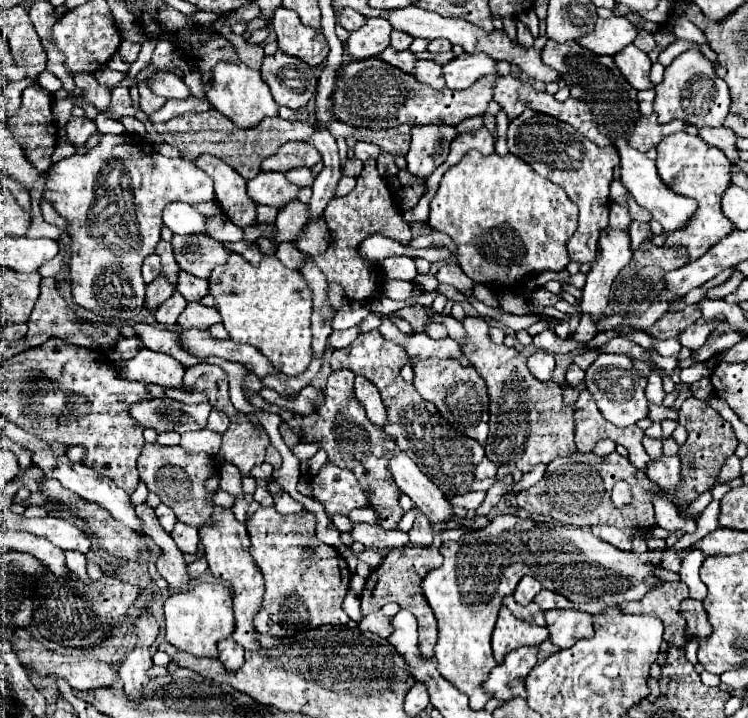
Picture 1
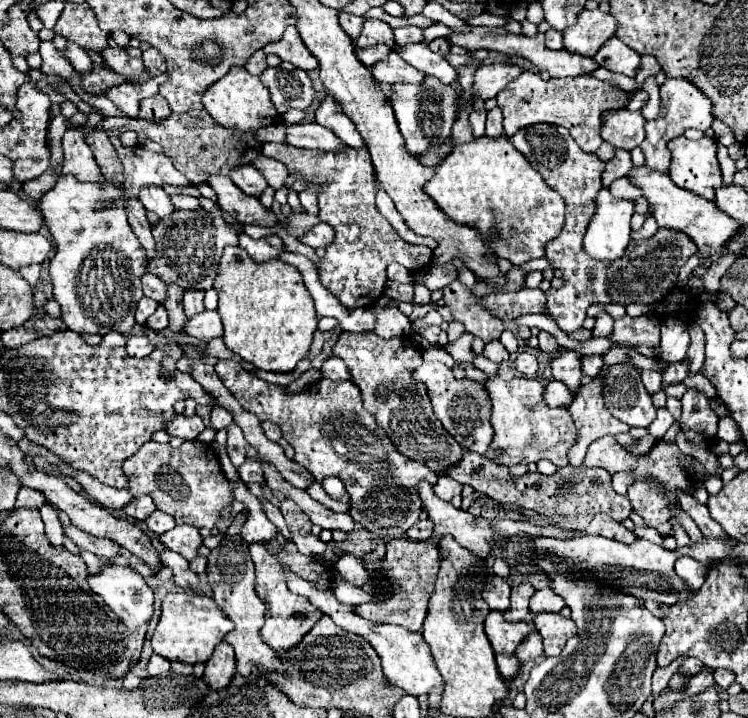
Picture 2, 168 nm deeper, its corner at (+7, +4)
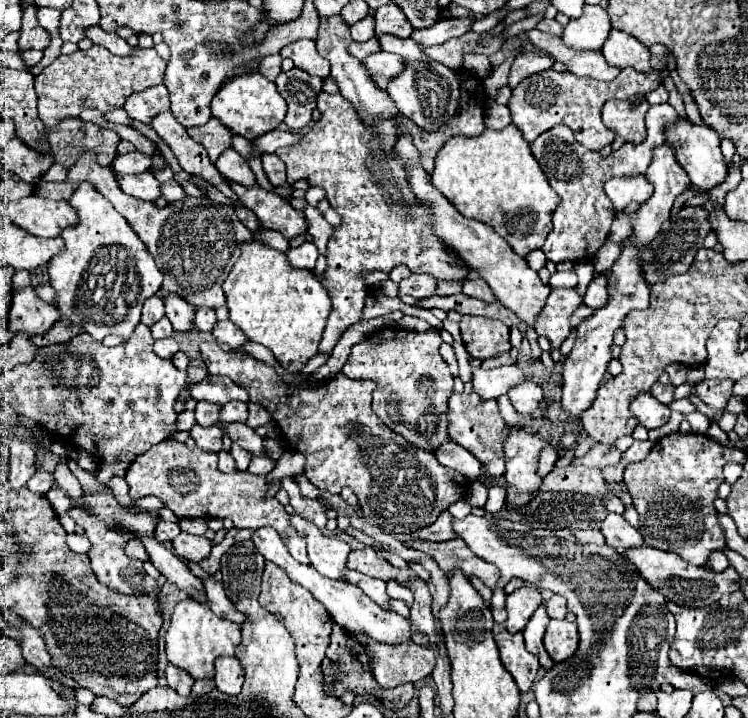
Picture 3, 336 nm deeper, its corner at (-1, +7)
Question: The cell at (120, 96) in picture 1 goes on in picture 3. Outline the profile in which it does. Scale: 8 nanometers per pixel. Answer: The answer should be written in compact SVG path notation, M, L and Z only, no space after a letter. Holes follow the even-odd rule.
M164 84L152 86L142 92L134 92L124 104L124 110L130 114L130 118L142 124L150 124L156 114L162 114L168 108L170 108L168 90Z

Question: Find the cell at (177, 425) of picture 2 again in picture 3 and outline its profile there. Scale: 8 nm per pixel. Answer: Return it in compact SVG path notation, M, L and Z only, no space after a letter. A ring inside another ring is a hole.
M194 426L190 430L190 436L196 440L196 444L202 448L202 450L208 450L208 452L214 452L218 454L222 450L222 430L218 426L210 426L210 428L202 428L202 426Z

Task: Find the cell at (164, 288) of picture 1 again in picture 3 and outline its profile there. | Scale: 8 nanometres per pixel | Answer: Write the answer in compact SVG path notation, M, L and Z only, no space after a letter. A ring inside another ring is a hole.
M156 296L148 298L148 300L144 302L142 320L140 320L140 322L146 324L146 326L154 326L162 316L164 316L164 302L162 302L160 298L156 298Z

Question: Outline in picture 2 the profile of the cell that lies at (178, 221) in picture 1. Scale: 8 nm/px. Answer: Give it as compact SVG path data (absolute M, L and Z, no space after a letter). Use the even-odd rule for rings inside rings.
M144 187L140 191L140 201L146 207L146 211L156 213L160 219L164 219L176 211L170 195L160 187Z

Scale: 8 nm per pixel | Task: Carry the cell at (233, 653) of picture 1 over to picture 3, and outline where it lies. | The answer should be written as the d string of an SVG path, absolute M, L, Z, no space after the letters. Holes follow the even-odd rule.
M236 658L216 660L216 688L228 696L236 696L244 684L244 670Z

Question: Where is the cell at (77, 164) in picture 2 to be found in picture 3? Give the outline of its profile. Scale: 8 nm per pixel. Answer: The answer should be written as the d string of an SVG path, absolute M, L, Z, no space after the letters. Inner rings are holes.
M86 152L82 154L82 158L76 162L74 168L70 168L68 178L64 182L44 182L40 181L36 184L36 194L40 198L50 198L50 200L68 200L80 182L90 182L104 198L108 198L114 208L128 220L128 224L132 226L132 230L138 234L138 238L146 244L146 248L150 250L150 254L156 260L158 270L164 274L164 282L160 286L160 290L156 292L158 298L166 298L166 294L180 294L180 298L184 298L188 304L192 304L194 308L220 308L226 304L226 296L222 292L222 284L224 278L228 276L228 272L232 270L232 266L236 264L236 260L240 258L240 244L242 242L250 242L252 240L252 232L236 218L234 208L228 204L220 204L206 198L206 196L184 196L178 202L168 204L166 208L156 208L152 202L144 202L144 200L136 200L128 194L124 194L118 184L116 184L116 176L112 172L112 168L104 168L100 164L96 164L94 154Z

